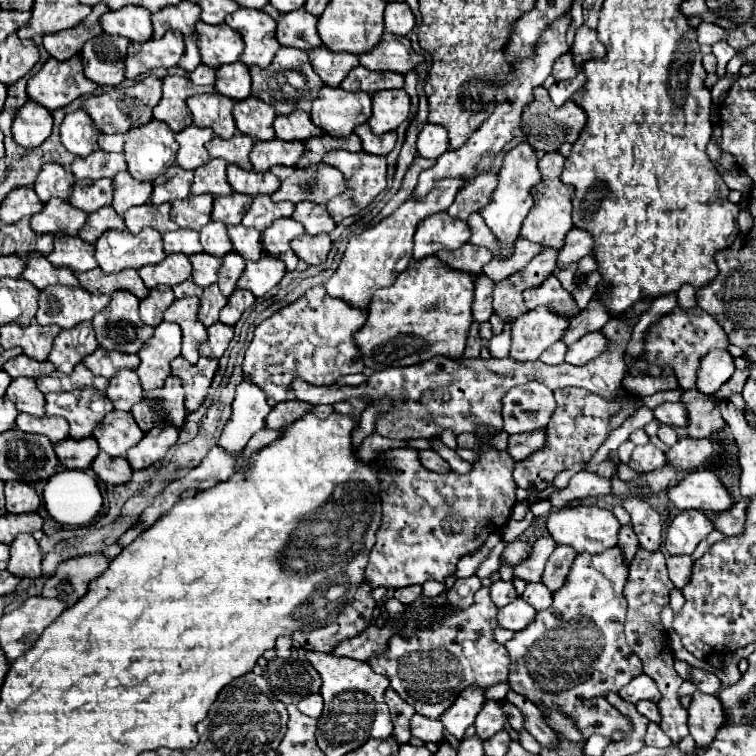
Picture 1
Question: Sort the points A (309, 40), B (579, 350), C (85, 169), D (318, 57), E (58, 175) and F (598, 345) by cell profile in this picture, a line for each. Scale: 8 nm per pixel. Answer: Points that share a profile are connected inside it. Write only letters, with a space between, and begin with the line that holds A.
A
B F
C
D
E

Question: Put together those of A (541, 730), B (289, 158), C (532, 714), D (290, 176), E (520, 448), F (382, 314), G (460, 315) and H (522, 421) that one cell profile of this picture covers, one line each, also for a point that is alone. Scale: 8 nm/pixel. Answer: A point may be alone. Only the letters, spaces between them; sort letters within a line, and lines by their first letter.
A C
B
D
E
F G
H

